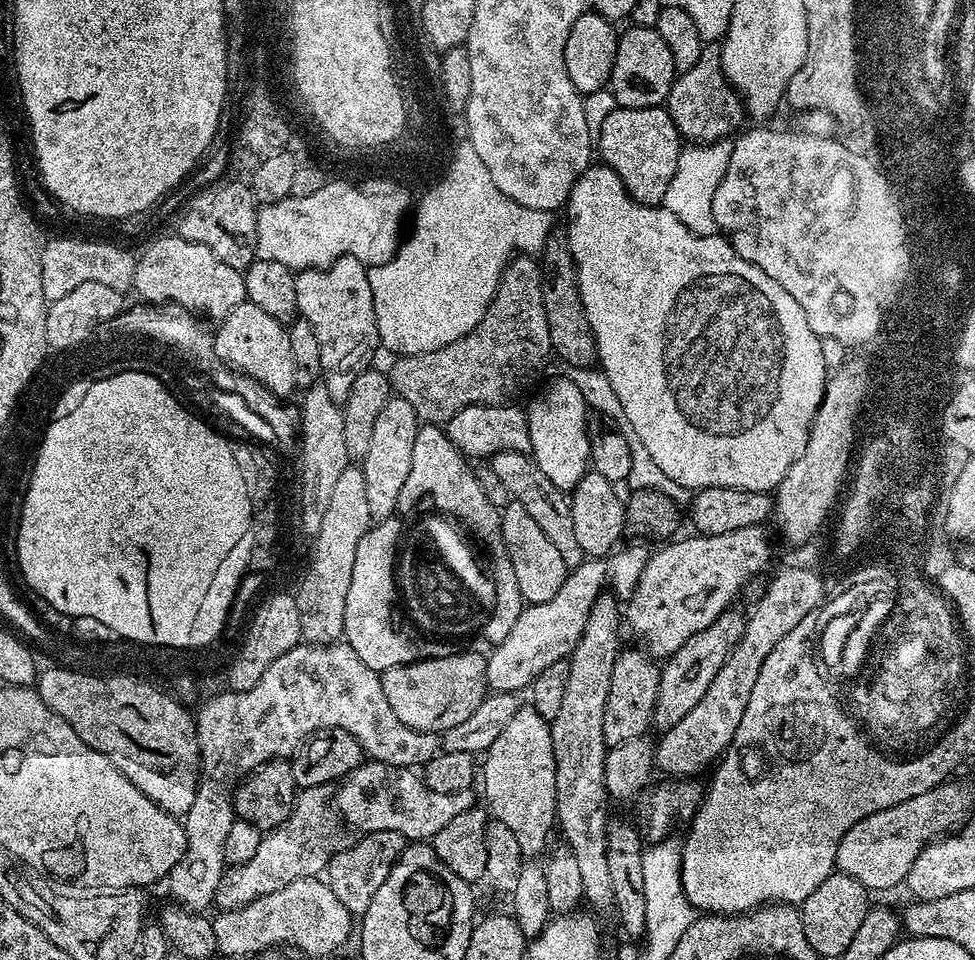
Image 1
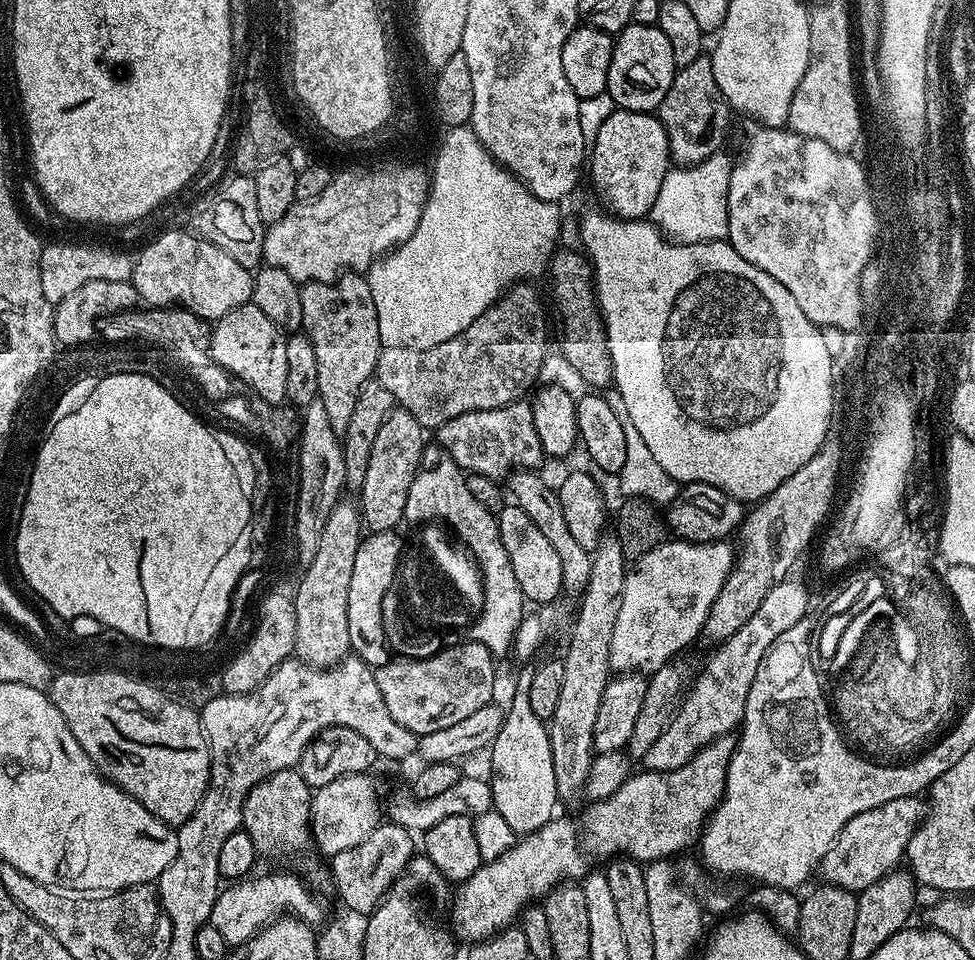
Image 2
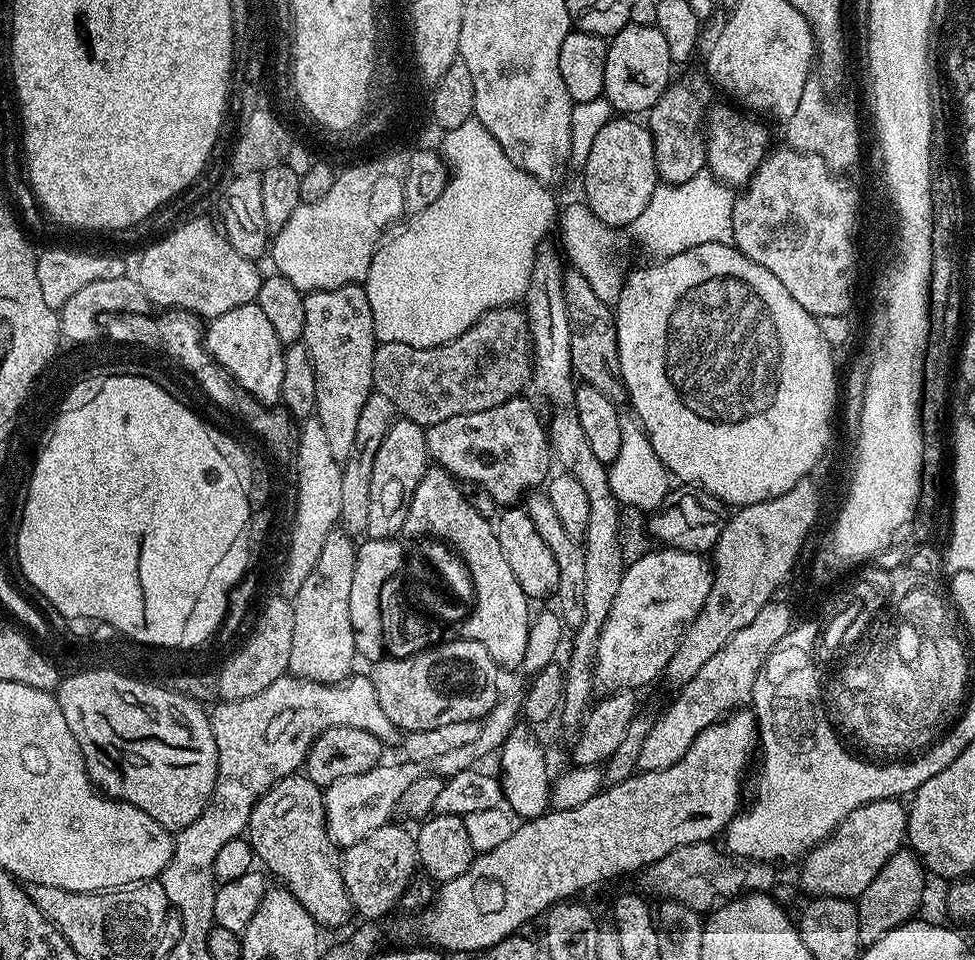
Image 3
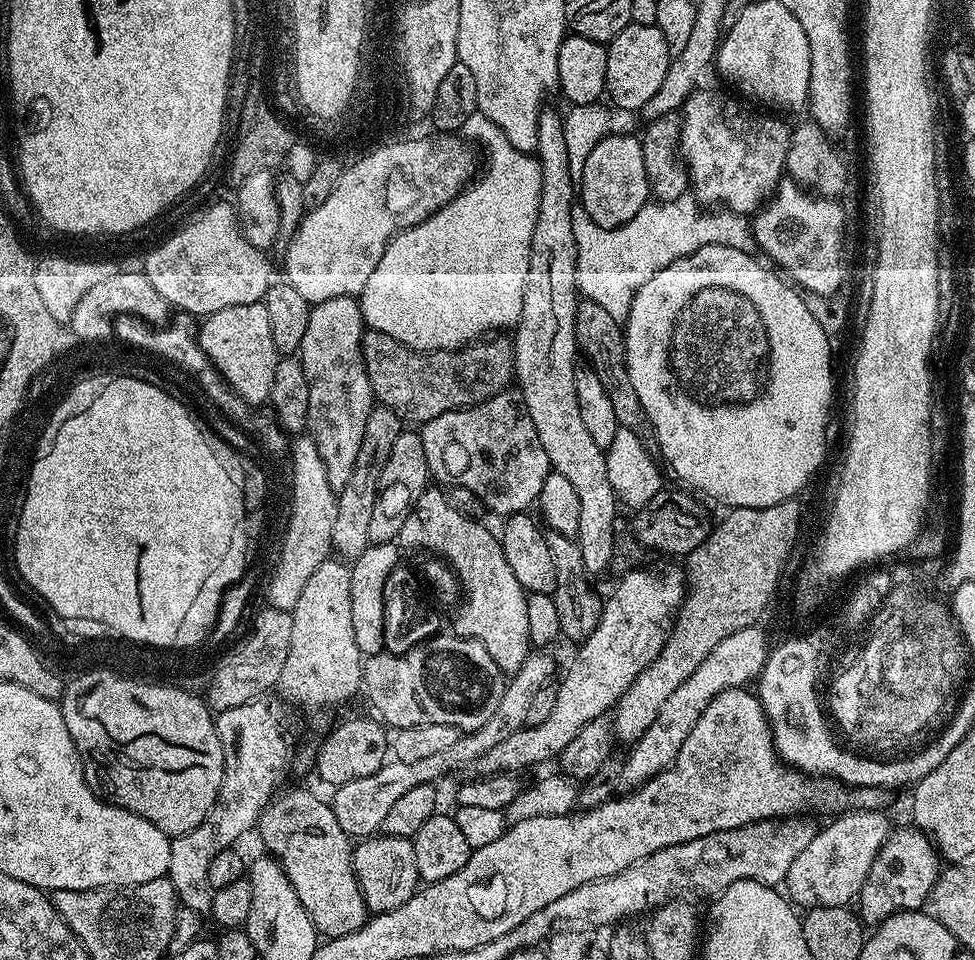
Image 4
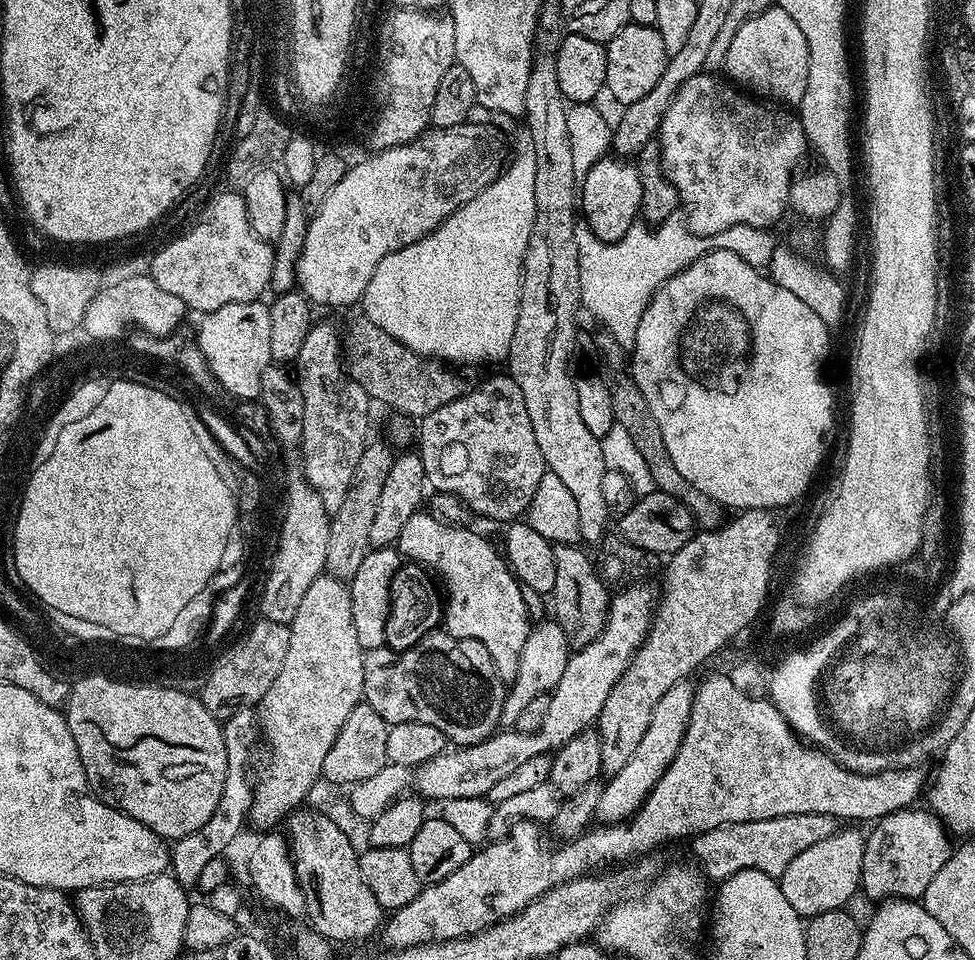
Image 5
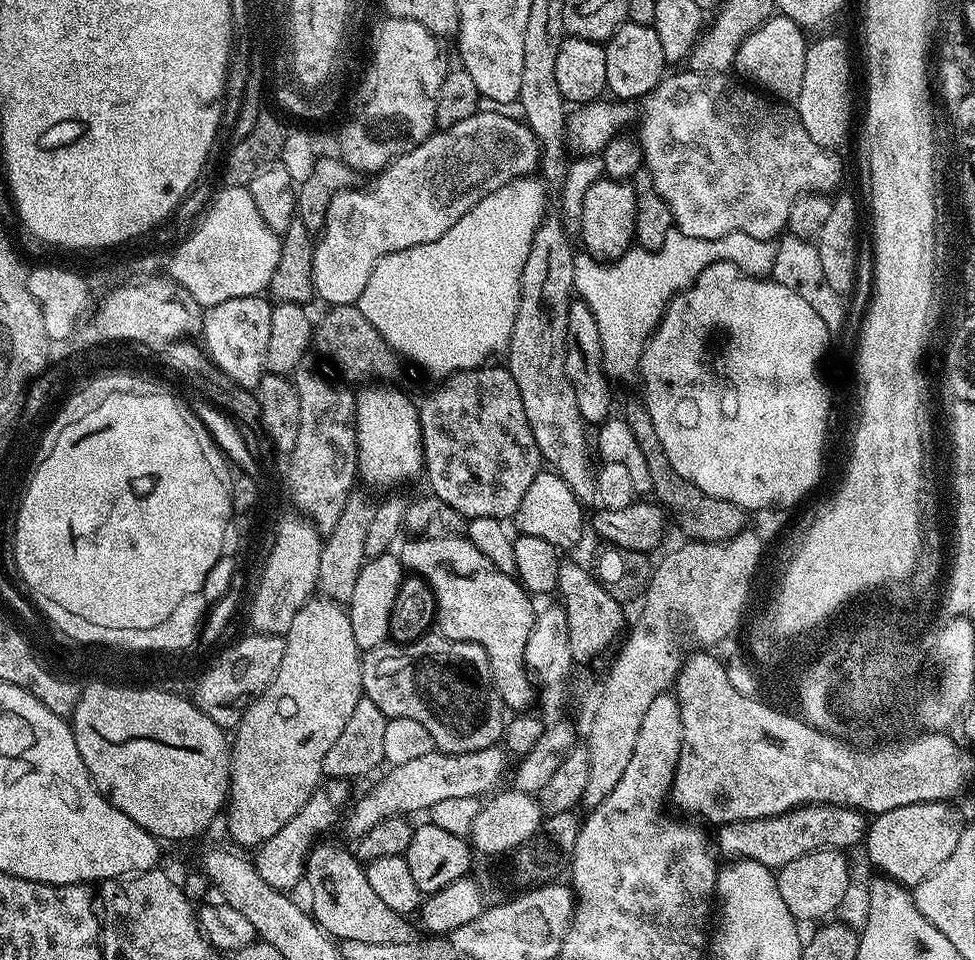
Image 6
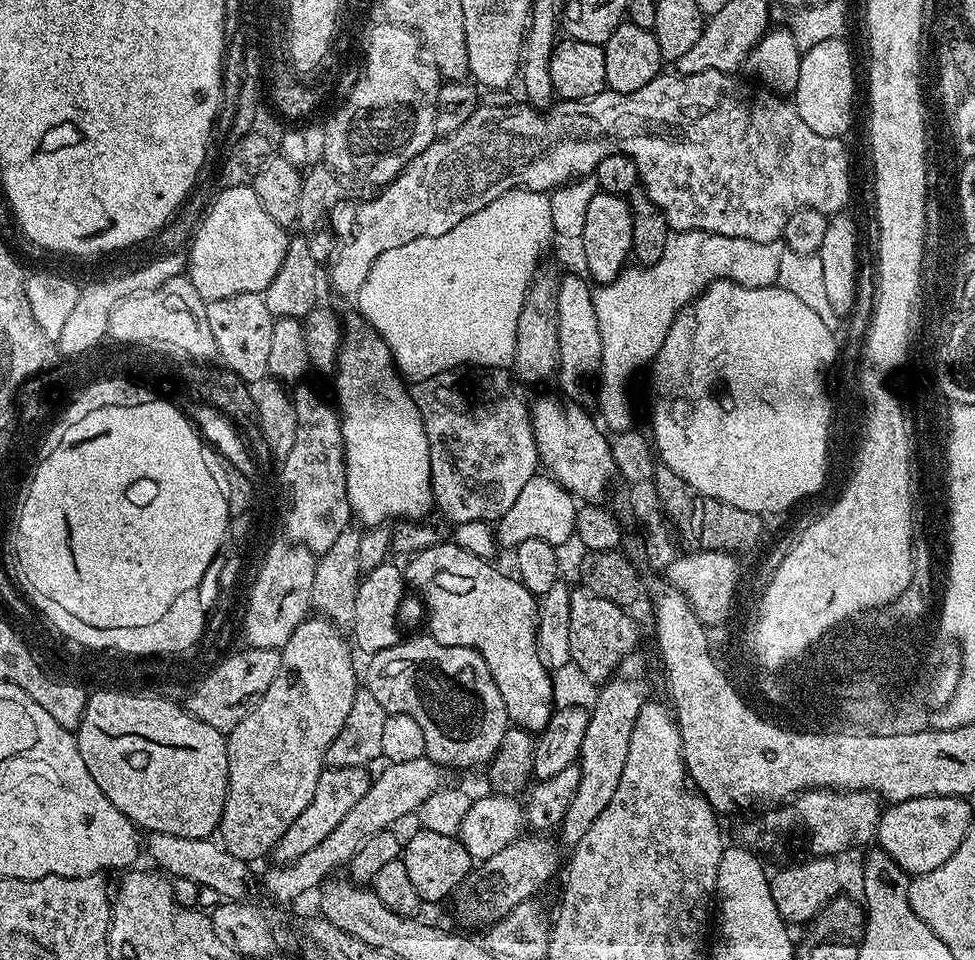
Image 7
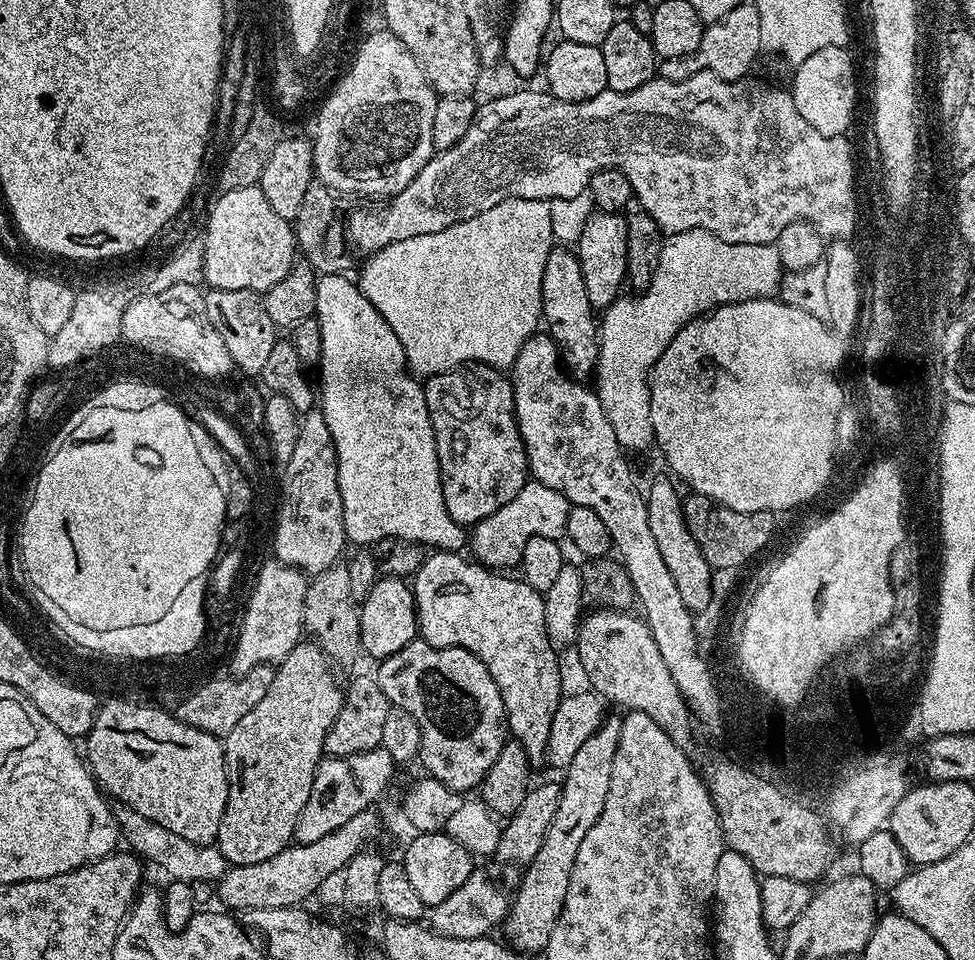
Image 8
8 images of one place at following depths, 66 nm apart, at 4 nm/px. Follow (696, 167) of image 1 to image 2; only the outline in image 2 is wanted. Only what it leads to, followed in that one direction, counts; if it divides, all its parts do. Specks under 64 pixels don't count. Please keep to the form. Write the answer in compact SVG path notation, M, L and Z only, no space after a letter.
M727 151L715 152L710 158L691 166L673 167L662 182L658 190L656 207L654 209L654 220L657 225L684 224L689 232L689 237L703 238L704 240L722 240L728 235L728 183L732 173L733 161L728 160Z

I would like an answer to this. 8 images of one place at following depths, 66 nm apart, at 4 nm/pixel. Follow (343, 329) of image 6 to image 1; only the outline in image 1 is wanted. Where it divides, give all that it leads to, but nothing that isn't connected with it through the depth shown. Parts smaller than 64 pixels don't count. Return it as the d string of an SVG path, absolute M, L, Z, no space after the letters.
M517 254L504 265L504 272L488 303L484 317L458 342L442 346L438 350L423 352L417 356L400 356L392 364L390 379L392 391L410 406L414 406L421 421L437 426L447 425L458 410L475 404L507 404L515 401L516 395L535 378L544 364L544 359L552 352L550 326L546 322L546 306L542 302L542 273L540 265L531 255Z

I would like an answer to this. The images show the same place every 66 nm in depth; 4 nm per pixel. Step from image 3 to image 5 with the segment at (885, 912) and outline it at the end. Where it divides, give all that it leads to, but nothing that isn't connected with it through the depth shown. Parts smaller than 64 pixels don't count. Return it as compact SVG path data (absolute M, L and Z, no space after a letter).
M913 806L911 808L904 808L901 812L895 812L889 816L882 817L881 820L875 821L871 825L872 833L869 831L864 838L864 853L862 854L862 874L860 875L860 886L863 895L868 895L870 899L876 900L875 902L883 902L885 900L914 900L919 901L923 897L926 886L930 886L930 882L934 879L934 874L938 874L938 870L942 870L942 866L946 866L946 862L952 857L954 851L954 844L951 844L950 833L944 827L942 821L936 817L933 812L929 812L920 806Z

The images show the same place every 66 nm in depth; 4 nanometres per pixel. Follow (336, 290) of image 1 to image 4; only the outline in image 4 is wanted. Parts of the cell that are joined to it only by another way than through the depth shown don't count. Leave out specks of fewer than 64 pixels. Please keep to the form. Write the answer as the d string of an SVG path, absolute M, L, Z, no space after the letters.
M357 297L326 298L326 302L311 305L310 322L298 353L310 386L308 432L316 440L318 454L322 454L326 466L326 478L337 493L346 486L354 462L358 462L362 434L366 434L366 418L370 418L374 407L364 365L365 331L364 312Z

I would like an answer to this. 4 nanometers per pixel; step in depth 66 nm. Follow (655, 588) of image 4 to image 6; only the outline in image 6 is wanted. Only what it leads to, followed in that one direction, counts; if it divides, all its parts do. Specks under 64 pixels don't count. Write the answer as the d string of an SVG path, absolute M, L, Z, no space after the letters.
M493 746L457 756L434 750L430 754L413 758L411 762L391 765L387 769L389 772L380 782L374 785L356 805L355 803L351 805L352 813L351 808L347 813L348 828L353 832L353 837L359 838L362 834L366 834L366 830L378 826L382 818L405 816L413 814L412 812L427 813L445 798L483 797L497 787L495 784L503 778L504 771L506 776L509 771L508 760L510 761L509 753L503 747Z

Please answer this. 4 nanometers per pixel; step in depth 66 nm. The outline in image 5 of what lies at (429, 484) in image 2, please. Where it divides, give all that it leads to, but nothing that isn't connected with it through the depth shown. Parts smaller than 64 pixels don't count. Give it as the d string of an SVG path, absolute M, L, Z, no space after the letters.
M421 510L407 520L395 547L405 561L419 564L444 579L448 598L446 594L443 627L454 638L482 642L490 650L501 680L511 682L518 674L522 646L530 631L530 604L524 601L525 589L513 576L501 549L470 527L450 524L428 510Z

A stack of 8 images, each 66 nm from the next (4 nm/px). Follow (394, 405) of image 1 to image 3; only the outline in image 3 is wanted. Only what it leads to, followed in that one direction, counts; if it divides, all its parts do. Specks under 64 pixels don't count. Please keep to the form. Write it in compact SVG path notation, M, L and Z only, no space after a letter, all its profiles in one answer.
M396 419L386 438L382 438L382 446L378 446L378 454L374 458L374 474L370 478L370 515L364 527L367 539L391 540L403 533L410 498L414 498L414 490L418 490L418 482L422 482L429 467L427 431L412 420Z

